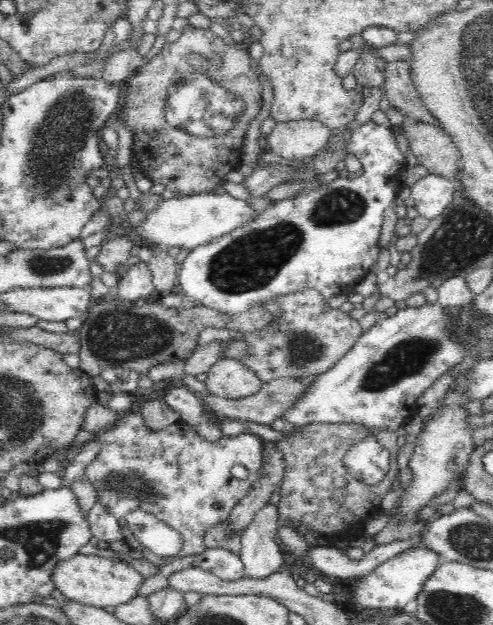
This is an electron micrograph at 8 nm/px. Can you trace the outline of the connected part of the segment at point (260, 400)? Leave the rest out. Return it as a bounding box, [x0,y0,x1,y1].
[198,376,317,426]

